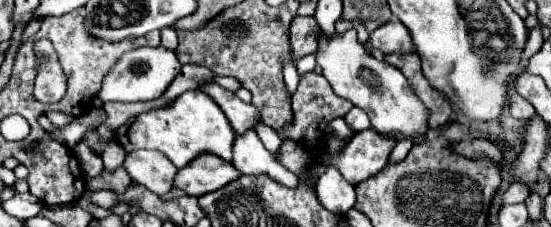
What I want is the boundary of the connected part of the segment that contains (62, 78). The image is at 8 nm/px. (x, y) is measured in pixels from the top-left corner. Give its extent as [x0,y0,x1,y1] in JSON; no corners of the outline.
[34,73,66,103]

